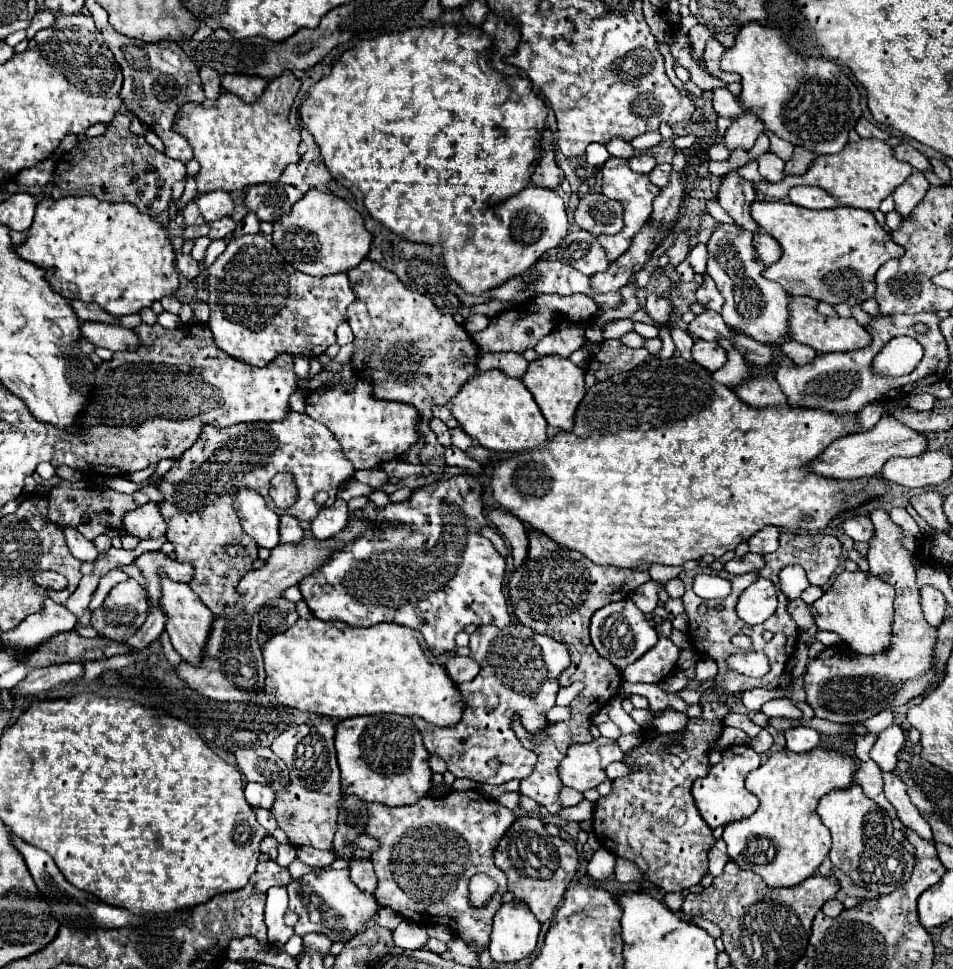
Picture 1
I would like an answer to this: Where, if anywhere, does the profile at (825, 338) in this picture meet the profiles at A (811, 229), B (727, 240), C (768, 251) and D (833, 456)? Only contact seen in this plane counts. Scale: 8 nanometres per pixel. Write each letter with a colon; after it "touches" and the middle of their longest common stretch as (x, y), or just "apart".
A: touches (805, 295)
B: touches (788, 317)
C: apart
D: apart

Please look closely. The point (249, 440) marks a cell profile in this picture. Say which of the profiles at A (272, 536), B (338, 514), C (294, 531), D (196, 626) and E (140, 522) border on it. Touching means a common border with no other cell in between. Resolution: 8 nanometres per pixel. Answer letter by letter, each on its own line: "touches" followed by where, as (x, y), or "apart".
A: touches (261, 495)
B: touches (322, 509)
C: touches (290, 515)
D: touches (201, 600)
E: touches (163, 519)

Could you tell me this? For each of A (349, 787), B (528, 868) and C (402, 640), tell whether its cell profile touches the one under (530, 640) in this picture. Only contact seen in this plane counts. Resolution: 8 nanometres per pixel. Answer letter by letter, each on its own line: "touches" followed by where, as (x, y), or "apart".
A: touches (421, 737)
B: apart
C: touches (450, 725)

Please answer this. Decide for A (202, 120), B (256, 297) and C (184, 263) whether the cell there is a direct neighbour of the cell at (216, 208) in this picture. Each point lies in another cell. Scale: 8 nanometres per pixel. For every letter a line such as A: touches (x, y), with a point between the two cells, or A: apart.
A: touches (214, 191)
B: apart
C: apart

